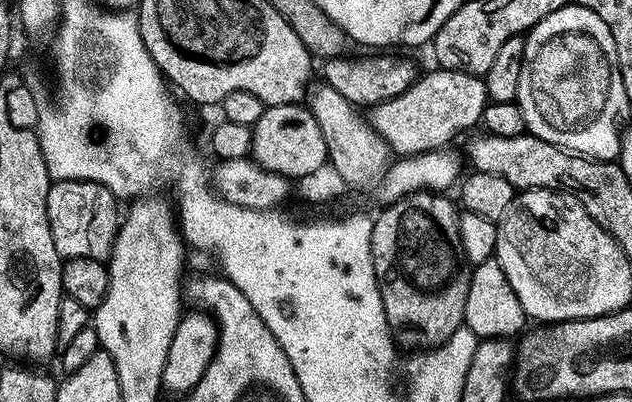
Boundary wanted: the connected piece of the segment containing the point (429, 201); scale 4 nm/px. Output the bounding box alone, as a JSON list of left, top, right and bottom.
[371,192,471,350]

